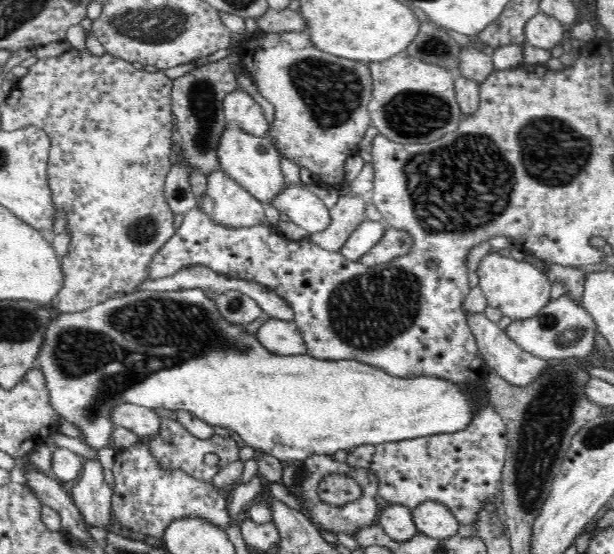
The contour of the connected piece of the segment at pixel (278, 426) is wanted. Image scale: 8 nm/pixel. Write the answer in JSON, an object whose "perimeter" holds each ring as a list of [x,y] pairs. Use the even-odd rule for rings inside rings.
{"perimeter":[[[185,289],[185,291],[151,291],[140,290],[123,297],[109,297],[107,301],[98,302],[97,305],[90,306],[89,309],[81,310],[79,313],[65,313],[56,311],[54,318],[47,326],[42,346],[38,355],[37,362],[43,368],[46,388],[50,395],[50,401],[56,412],[67,419],[73,425],[79,427],[81,431],[81,440],[96,453],[93,459],[83,460],[83,470],[80,479],[73,485],[69,486],[74,505],[79,509],[85,523],[96,528],[103,528],[111,523],[112,516],[112,489],[105,481],[103,474],[103,465],[99,461],[97,451],[100,447],[109,447],[113,449],[113,431],[117,425],[109,420],[106,411],[111,404],[115,402],[135,402],[137,405],[143,405],[149,409],[184,409],[193,417],[208,423],[209,425],[220,425],[221,429],[228,429],[229,433],[234,433],[239,437],[242,446],[246,446],[251,452],[257,450],[264,455],[271,455],[278,459],[279,462],[300,461],[304,463],[311,455],[329,455],[342,456],[344,451],[349,451],[351,446],[361,446],[365,443],[383,443],[399,441],[399,438],[411,438],[426,436],[434,432],[452,432],[462,428],[469,420],[470,405],[468,405],[469,396],[487,397],[482,386],[469,387],[467,391],[460,391],[453,383],[438,379],[433,376],[419,376],[412,378],[395,377],[387,372],[355,360],[318,360],[314,357],[305,355],[278,356],[277,353],[265,351],[261,344],[249,335],[245,325],[231,324],[223,319],[217,313],[217,302],[214,298],[209,298],[202,289]]]}

